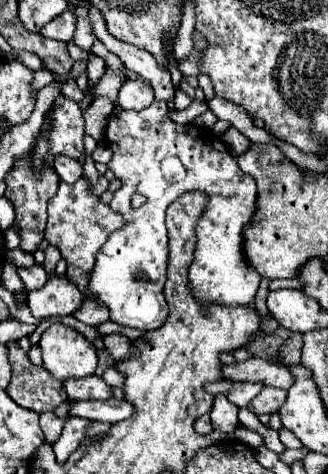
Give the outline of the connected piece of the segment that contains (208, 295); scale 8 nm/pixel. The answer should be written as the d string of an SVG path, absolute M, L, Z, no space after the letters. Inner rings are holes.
M105 71L103 79L95 85L95 97L111 97L115 101L115 109L111 113L105 139L107 145L113 151L113 159L107 165L117 179L123 181L123 187L115 191L113 201L109 203L113 209L121 211L125 217L125 227L119 231L113 231L109 235L109 241L103 245L101 253L97 253L97 265L93 267L89 289L99 297L99 301L105 301L105 305L111 311L111 321L133 327L139 331L151 331L159 329L161 323L167 319L167 301L163 295L163 285L167 281L167 263L169 263L169 249L167 249L167 227L165 227L165 213L167 207L179 199L185 193L199 191L207 197L207 205L195 225L195 251L193 251L193 263L191 263L191 293L199 301L199 305L223 305L223 307L239 307L249 305L255 295L257 287L261 283L259 271L249 263L245 255L245 229L251 225L253 213L255 213L255 201L257 201L257 183L251 175L243 173L239 163L231 157L225 143L215 137L207 129L199 129L195 125L175 125L169 119L169 109L165 101L155 101L151 107L143 111L125 111L117 105L117 91L125 83L125 77L117 71ZM135 193L145 195L145 203L139 209L131 207L131 197Z

